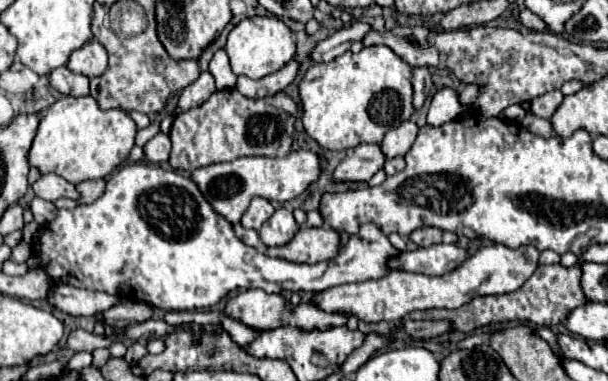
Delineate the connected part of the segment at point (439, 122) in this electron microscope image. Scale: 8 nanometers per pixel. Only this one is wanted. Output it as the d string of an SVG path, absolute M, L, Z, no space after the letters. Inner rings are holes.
M445 88L445 90L439 90L437 94L433 94L433 100L431 100L431 108L427 112L427 124L429 126L443 126L451 120L455 120L459 114L461 114L461 104L459 104L459 98L457 98L457 92Z

